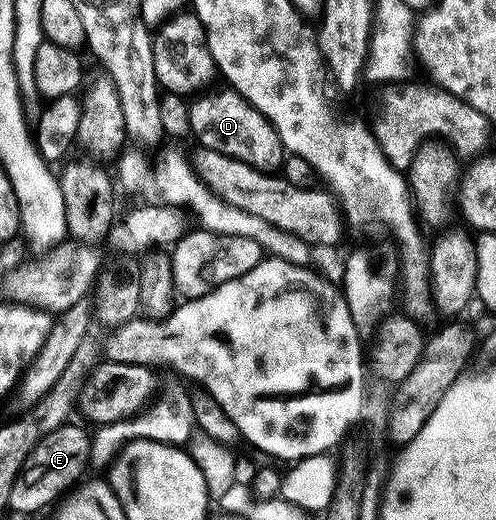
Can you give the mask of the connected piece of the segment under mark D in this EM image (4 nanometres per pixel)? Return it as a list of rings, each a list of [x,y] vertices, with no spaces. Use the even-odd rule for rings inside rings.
[[[223,89],[217,94],[204,92],[191,99],[191,137],[197,138],[203,149],[222,152],[226,157],[242,160],[256,170],[279,171],[285,163],[286,151],[278,132],[270,124],[270,120],[262,116],[262,112],[258,112],[258,108],[251,106],[236,90]]]

